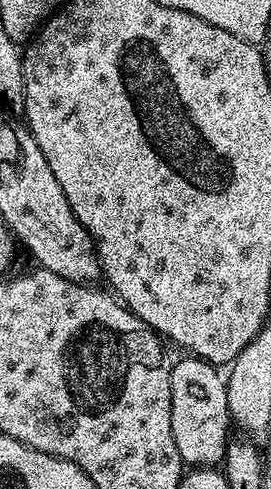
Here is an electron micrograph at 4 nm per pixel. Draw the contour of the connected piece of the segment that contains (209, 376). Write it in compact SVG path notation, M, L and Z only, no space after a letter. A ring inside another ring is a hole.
M187 355L184 358L184 361L176 360L171 366L173 443L177 443L184 466L197 469L215 467L227 454L227 432L233 429L227 382L216 366L198 357Z

